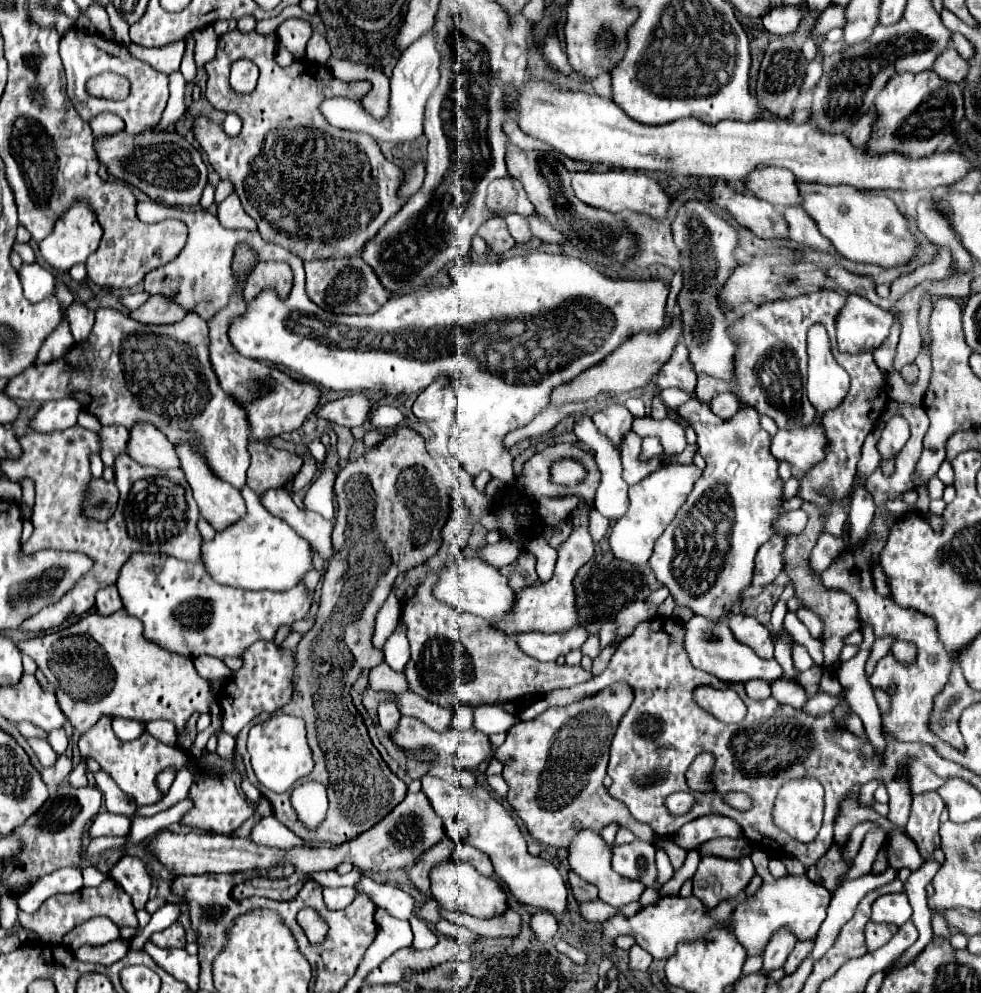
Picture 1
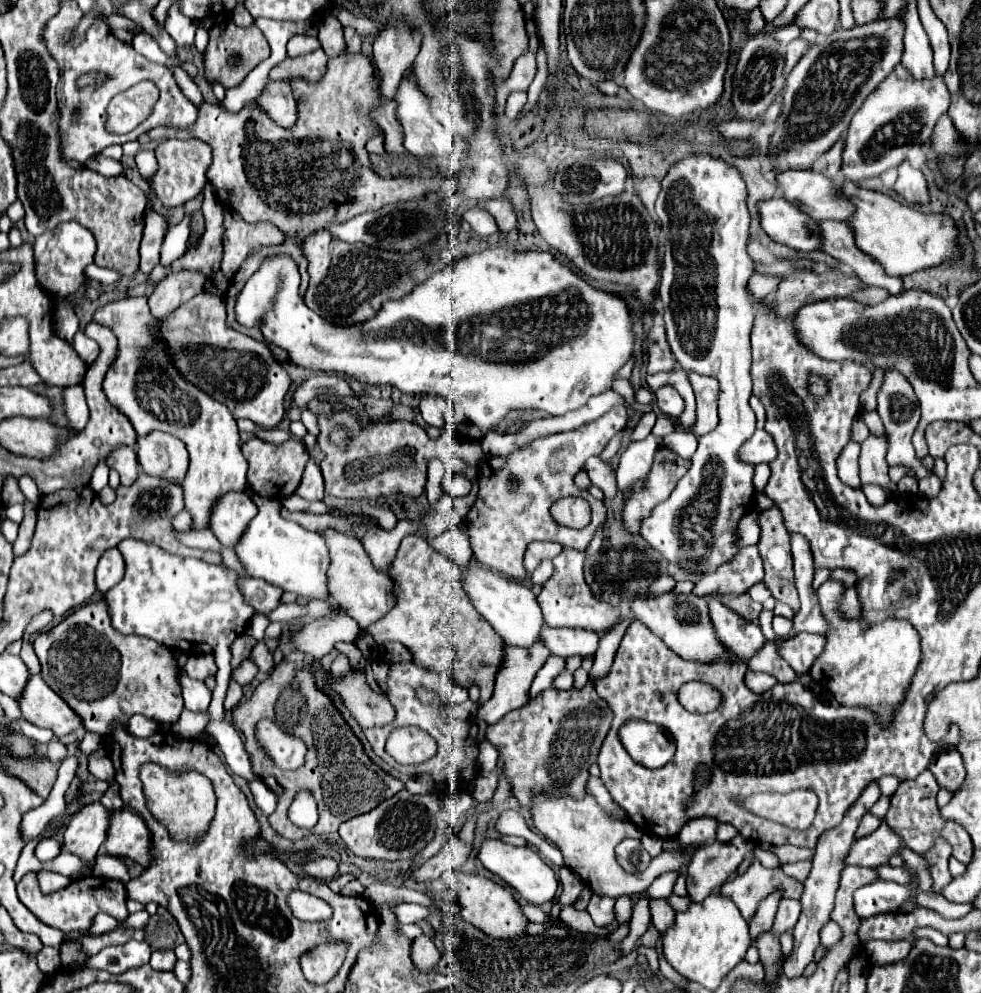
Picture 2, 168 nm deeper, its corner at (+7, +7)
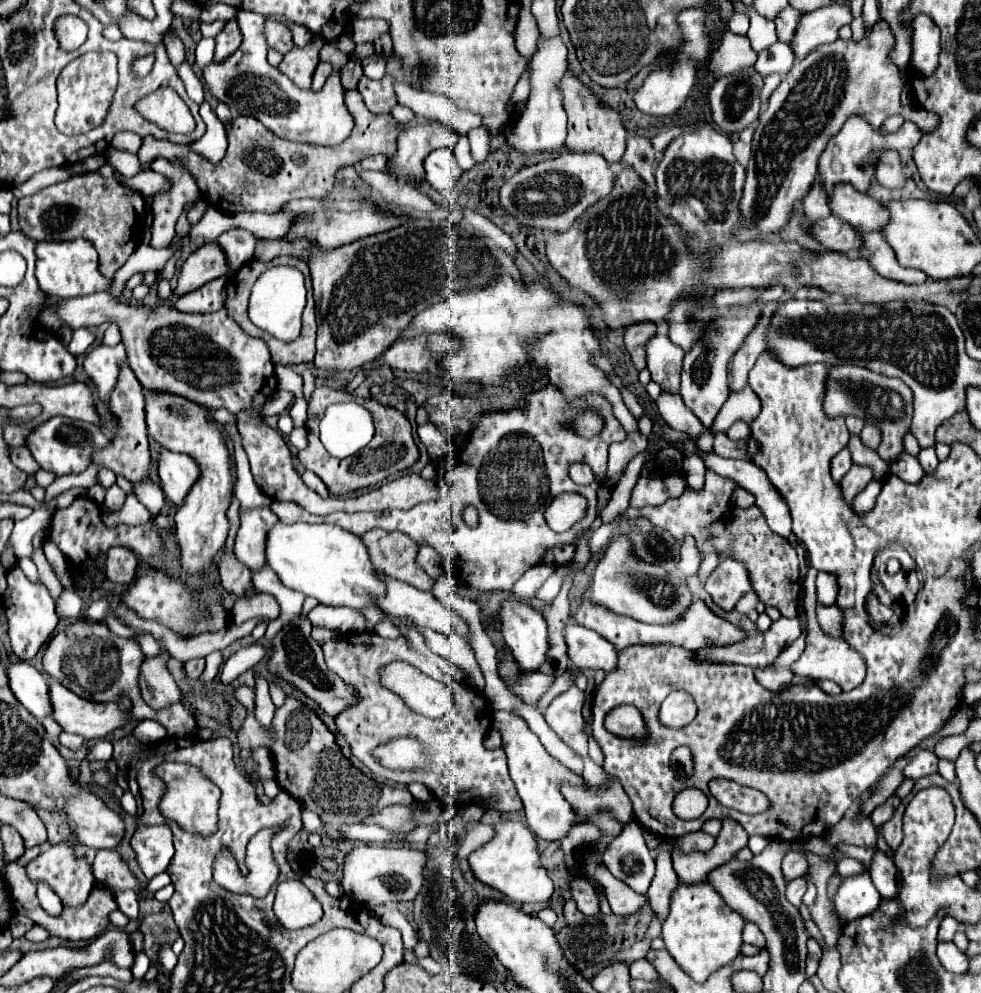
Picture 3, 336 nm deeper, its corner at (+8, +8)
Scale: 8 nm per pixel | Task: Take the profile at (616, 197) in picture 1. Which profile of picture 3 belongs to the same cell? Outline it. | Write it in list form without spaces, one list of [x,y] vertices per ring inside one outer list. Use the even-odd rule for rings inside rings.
[[[563,152],[557,158],[525,166],[513,178],[509,178],[501,186],[501,204],[523,226],[543,228],[543,230],[567,230],[583,214],[585,208],[589,208],[597,200],[605,198],[613,190],[613,186],[615,186],[615,174],[611,170],[611,164],[601,154],[595,154],[595,152]]]

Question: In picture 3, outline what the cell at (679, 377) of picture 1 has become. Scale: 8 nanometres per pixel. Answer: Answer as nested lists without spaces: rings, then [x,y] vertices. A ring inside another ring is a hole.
[[[637,322],[629,328],[625,328],[625,346],[627,352],[631,354],[631,360],[637,370],[643,370],[647,366],[647,356],[645,356],[645,346],[649,338],[657,334],[657,324],[655,322]]]

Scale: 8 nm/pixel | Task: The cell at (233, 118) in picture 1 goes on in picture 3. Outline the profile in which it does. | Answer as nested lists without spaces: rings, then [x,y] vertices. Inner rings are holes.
[[[201,38],[201,42],[197,44],[197,50],[195,50],[195,64],[199,70],[207,68],[213,60],[213,54],[215,54],[215,40],[213,38]]]

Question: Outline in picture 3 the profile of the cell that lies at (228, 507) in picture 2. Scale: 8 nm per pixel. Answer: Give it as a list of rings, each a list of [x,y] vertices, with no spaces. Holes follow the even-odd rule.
[[[269,508],[239,510],[239,528],[235,534],[235,556],[239,562],[257,570],[265,564],[265,530],[277,522],[277,516]]]

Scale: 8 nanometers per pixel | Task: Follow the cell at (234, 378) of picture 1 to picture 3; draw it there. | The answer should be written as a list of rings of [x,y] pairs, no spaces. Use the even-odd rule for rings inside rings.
[[[97,292],[81,298],[47,298],[45,306],[51,302],[59,304],[59,318],[71,328],[89,328],[99,326],[101,322],[115,322],[121,328],[121,340],[127,350],[127,362],[135,372],[137,380],[143,388],[149,390],[169,390],[181,394],[209,410],[227,408],[233,414],[259,410],[267,402],[267,398],[277,390],[275,366],[271,362],[269,348],[261,338],[253,338],[245,334],[229,316],[227,310],[221,308],[213,314],[185,314],[175,306],[143,306],[143,304],[121,304],[109,292]]]

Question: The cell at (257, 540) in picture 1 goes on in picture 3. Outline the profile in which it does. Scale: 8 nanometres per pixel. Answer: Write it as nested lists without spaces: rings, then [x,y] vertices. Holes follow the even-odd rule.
[[[277,522],[275,526],[271,526],[271,530],[265,538],[265,560],[285,586],[289,586],[291,590],[303,592],[305,596],[313,596],[321,604],[327,604],[327,606],[347,606],[347,608],[373,606],[371,598],[385,594],[385,584],[375,578],[375,568],[367,556],[363,542],[355,534],[341,530],[339,526],[305,524],[305,522],[297,522],[297,524]]]

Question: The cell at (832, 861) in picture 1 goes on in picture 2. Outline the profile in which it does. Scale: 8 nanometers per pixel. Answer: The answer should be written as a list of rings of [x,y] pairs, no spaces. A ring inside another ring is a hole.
[[[872,783],[870,787],[866,787],[866,791],[862,791],[862,795],[858,797],[858,801],[850,807],[850,811],[846,811],[842,823],[838,827],[834,827],[832,831],[826,831],[818,845],[816,845],[816,855],[812,859],[812,871],[810,877],[804,883],[804,893],[802,893],[802,915],[792,931],[794,935],[794,949],[788,957],[788,961],[784,963],[784,975],[786,977],[800,977],[802,971],[806,969],[808,963],[814,961],[814,951],[820,945],[820,929],[830,921],[830,911],[834,909],[834,895],[840,883],[840,871],[844,869],[844,857],[850,849],[850,845],[854,843],[854,835],[858,829],[858,823],[862,819],[864,813],[870,811],[870,807],[880,799],[880,787],[876,783]]]

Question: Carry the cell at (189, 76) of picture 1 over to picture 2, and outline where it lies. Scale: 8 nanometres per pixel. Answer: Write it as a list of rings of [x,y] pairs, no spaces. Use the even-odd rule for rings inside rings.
[[[174,5],[170,9],[170,15],[166,17],[164,27],[172,35],[176,45],[192,45],[194,43],[194,33],[198,29],[198,21],[182,17],[180,11],[178,11],[178,5]]]

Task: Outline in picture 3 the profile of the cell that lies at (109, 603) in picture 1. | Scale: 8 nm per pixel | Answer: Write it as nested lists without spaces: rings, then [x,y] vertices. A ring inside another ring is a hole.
[[[121,546],[109,548],[107,562],[105,562],[107,580],[113,582],[113,584],[127,586],[133,580],[137,564],[139,564],[139,560],[133,554],[129,554],[129,550],[125,550]]]

